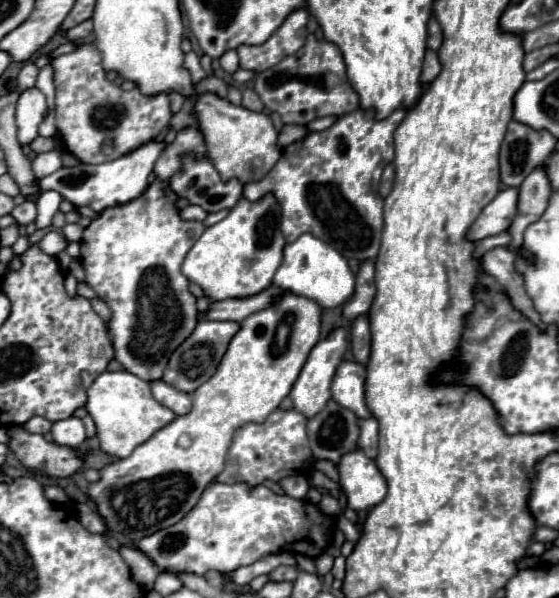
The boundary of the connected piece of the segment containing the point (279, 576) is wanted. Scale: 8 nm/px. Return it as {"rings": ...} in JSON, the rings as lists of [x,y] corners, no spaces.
{"rings":[[[280,565],[270,573],[270,579],[274,581],[294,581],[298,577],[300,569],[294,565]]]}

